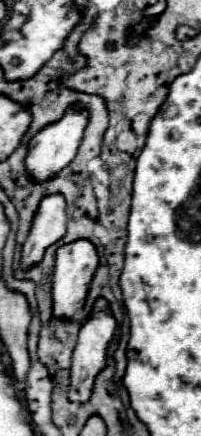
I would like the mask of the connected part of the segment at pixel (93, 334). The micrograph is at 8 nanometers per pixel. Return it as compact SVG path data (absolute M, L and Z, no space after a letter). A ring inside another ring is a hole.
M100 296L100 298L94 300L92 312L82 322L82 328L78 332L78 342L76 342L76 348L74 348L74 354L72 354L72 370L70 370L70 394L68 394L70 400L86 402L90 398L92 382L94 382L98 370L102 370L104 364L106 364L106 346L112 340L114 330L116 330L116 320L110 312L110 306L108 306L106 298Z

